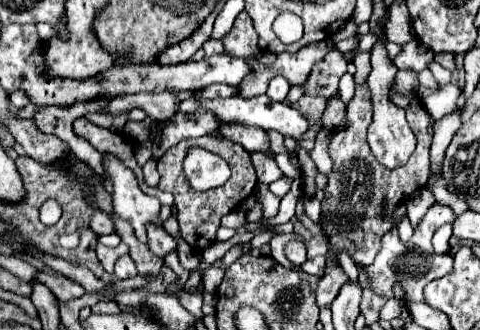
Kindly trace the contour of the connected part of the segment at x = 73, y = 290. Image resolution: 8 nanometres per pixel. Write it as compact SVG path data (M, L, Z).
M39 273L37 279L41 283L45 283L51 291L55 291L57 299L63 301L63 303L67 303L71 299L77 299L77 297L81 297L85 293L85 289L79 287L79 283L75 283L75 281L67 279L67 277L53 277L49 273Z

